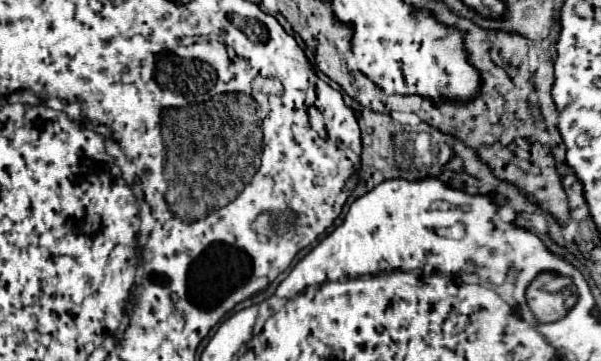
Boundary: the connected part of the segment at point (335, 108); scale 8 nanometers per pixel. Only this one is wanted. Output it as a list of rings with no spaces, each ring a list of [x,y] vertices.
[[[321,79],[316,82],[316,105],[327,120],[327,136],[333,142],[343,142],[353,152],[362,152],[361,131],[351,108],[347,108],[342,93]]]

